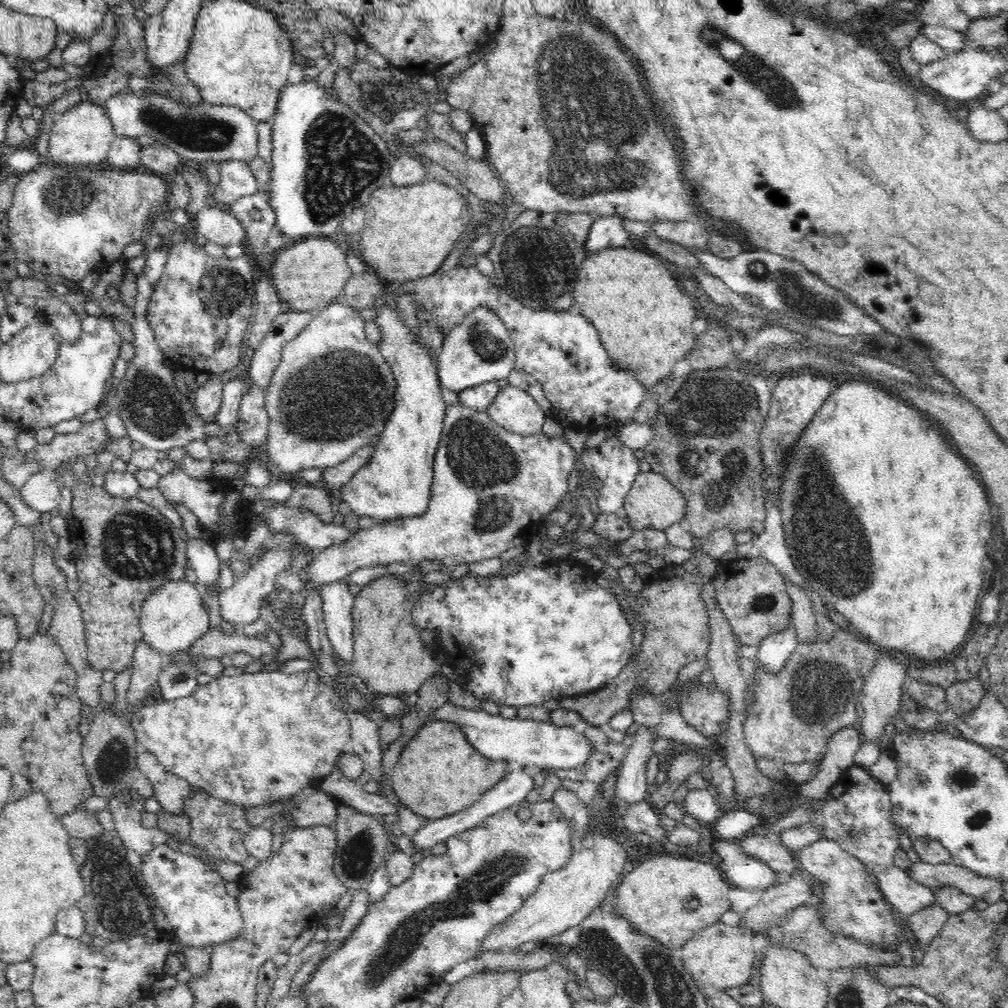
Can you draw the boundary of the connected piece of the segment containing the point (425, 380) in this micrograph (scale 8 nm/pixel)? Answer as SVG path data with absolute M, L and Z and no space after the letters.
M394 302L394 306L374 306L377 312L377 318L374 320L376 324L378 324L379 329L382 333L381 341L376 344L380 347L380 351L382 351L382 355L386 357L386 363L390 365L390 371L392 371L392 375L394 375L394 379L397 382L397 390L396 394L394 394L394 410L392 410L392 414L390 414L390 418L388 418L388 422L386 422L386 426L384 426L384 430L379 434L379 441L374 446L374 452L371 456L371 459L368 461L368 464L365 464L363 467L360 467L360 470L357 470L354 473L354 476L350 479L348 484L344 484L340 488L341 495L342 495L342 502L346 501L350 507L351 511L355 514L361 516L370 516L370 518L374 520L386 521L392 520L395 518L402 518L402 517L412 517L415 515L421 515L428 510L428 502L430 502L430 490L432 486L432 480L434 478L434 458L436 458L436 448L438 448L438 444L440 444L440 438L442 438L442 428L444 426L444 418L446 414L446 403L443 401L443 396L441 395L441 383L439 382L439 375L436 374L437 367L433 362L432 356L426 354L423 351L423 346L420 344L420 340L417 341L417 337L404 323L400 318L398 311L396 311L396 303Z

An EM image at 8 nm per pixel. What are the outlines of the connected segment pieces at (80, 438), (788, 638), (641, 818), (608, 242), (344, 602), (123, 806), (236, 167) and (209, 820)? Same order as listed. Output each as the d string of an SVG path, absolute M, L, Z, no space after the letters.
M95 419L90 423L83 423L81 429L77 433L72 434L55 434L48 444L37 444L35 448L29 452L24 452L30 459L36 459L38 463L42 463L42 468L45 472L50 472L56 469L62 461L68 462L69 460L84 459L90 454L98 455L100 452L107 450L113 454L113 457L123 460L125 463L130 462L132 458L132 439L127 434L122 438L112 439L108 435L106 423L100 419Z
M793 622L780 633L768 636L757 650L756 664L768 673L780 673L788 663L789 657L796 651L799 642L796 639Z
M646 799L626 806L623 818L625 829L632 836L644 832L644 834L651 836L653 842L658 843L664 842L667 838L668 832L662 827L659 814Z
M617 214L597 216L588 231L586 250L594 254L594 252L600 252L606 248L633 248L632 234L624 231L623 220L624 217Z
M349 577L346 580L331 582L319 592L323 601L327 636L334 653L352 665L355 597L350 593L349 582Z
M120 793L108 800L115 822L116 834L123 840L125 848L132 849L136 856L146 856L153 846L166 843L170 838L165 831L146 828L140 821L140 810L130 804L131 793Z
M234 161L218 162L220 184L210 186L210 194L222 207L231 205L236 199L252 197L258 191L258 182L248 163Z
M192 786L192 794L184 800L184 814L190 818L190 840L194 848L199 848L201 856L212 856L222 862L244 862L249 856L245 849L243 838L252 828L246 821L246 809L219 798L210 796L207 792Z

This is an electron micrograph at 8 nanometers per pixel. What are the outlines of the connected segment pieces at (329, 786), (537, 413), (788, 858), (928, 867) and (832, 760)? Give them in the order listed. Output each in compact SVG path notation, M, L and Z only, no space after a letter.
M335 766L328 776L324 776L320 786L337 803L350 806L358 812L378 818L380 815L393 814L396 817L396 814L398 814L396 805L390 803L386 796L364 791L362 786L344 775L340 771L340 767Z
M510 385L499 391L486 411L506 430L524 436L542 433L547 416L528 392Z
M749 833L743 836L739 843L744 852L764 861L776 871L780 882L788 881L797 872L792 852L778 840Z
M920 860L912 863L912 868L904 872L914 881L931 888L953 886L974 899L984 900L992 904L1001 900L1003 886L1000 881L980 877L978 874L950 864L928 864Z
M857 726L838 730L829 741L826 752L819 757L810 780L799 784L798 794L805 800L825 797L842 774L855 765L854 756L862 744L864 742Z

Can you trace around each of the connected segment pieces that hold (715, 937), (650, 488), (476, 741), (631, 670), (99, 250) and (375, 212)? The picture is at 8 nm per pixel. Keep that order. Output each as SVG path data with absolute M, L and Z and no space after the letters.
M723 922L711 924L694 933L682 946L681 960L693 979L702 987L711 985L720 990L742 986L752 978L752 962L756 950L752 945L754 931L744 926L728 926Z
M640 471L623 504L622 514L627 515L630 526L635 530L666 530L671 524L683 520L685 500L682 493L663 474Z
M450 702L441 706L429 720L454 722L464 730L466 738L478 754L492 761L515 760L523 767L538 766L550 770L576 768L588 762L593 751L592 741L588 741L584 734L578 734L572 727L551 724L551 720L538 722L519 717L504 718L502 715L486 713L482 709L468 709Z
M686 572L678 578L648 581L637 594L637 603L642 607L646 621L640 652L632 654L629 664L620 674L597 691L558 699L562 708L576 711L585 722L600 727L609 723L617 712L629 709L629 698L636 689L667 695L683 666L709 652L711 631L707 605L701 596L703 586L702 579L695 572Z
M47 162L40 164L36 170L31 170L27 174L19 177L18 184L14 192L11 207L7 212L9 226L9 241L14 247L14 253L18 261L27 264L30 269L40 274L58 274L70 281L80 282L91 270L104 272L108 266L116 264L123 259L123 250L133 242L140 242L149 231L150 220L158 211L161 211L169 198L169 184L166 177L150 174L140 169L112 169L112 170L91 170L84 164L74 165L49 165Z
M435 180L396 187L389 182L372 194L365 209L363 232L356 243L358 255L374 273L405 283L437 272L466 230L471 214L458 190Z

